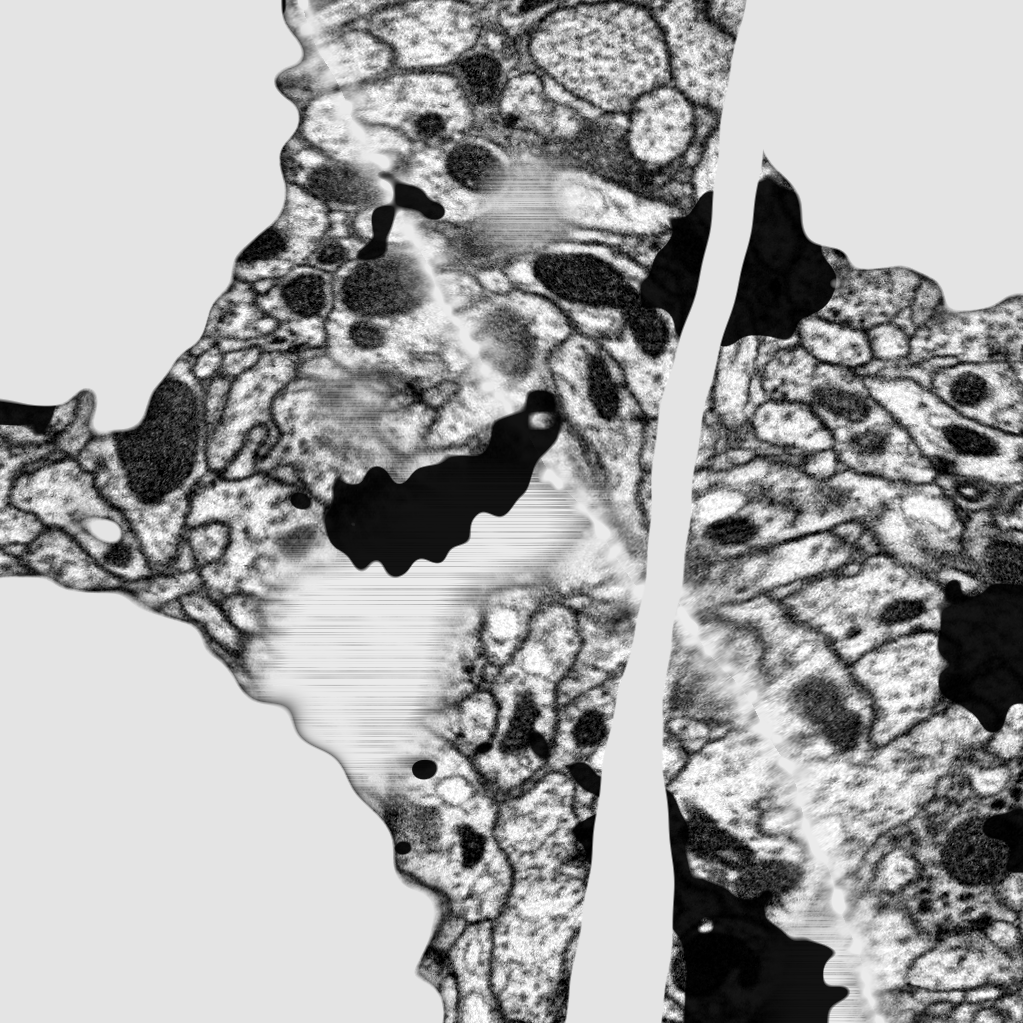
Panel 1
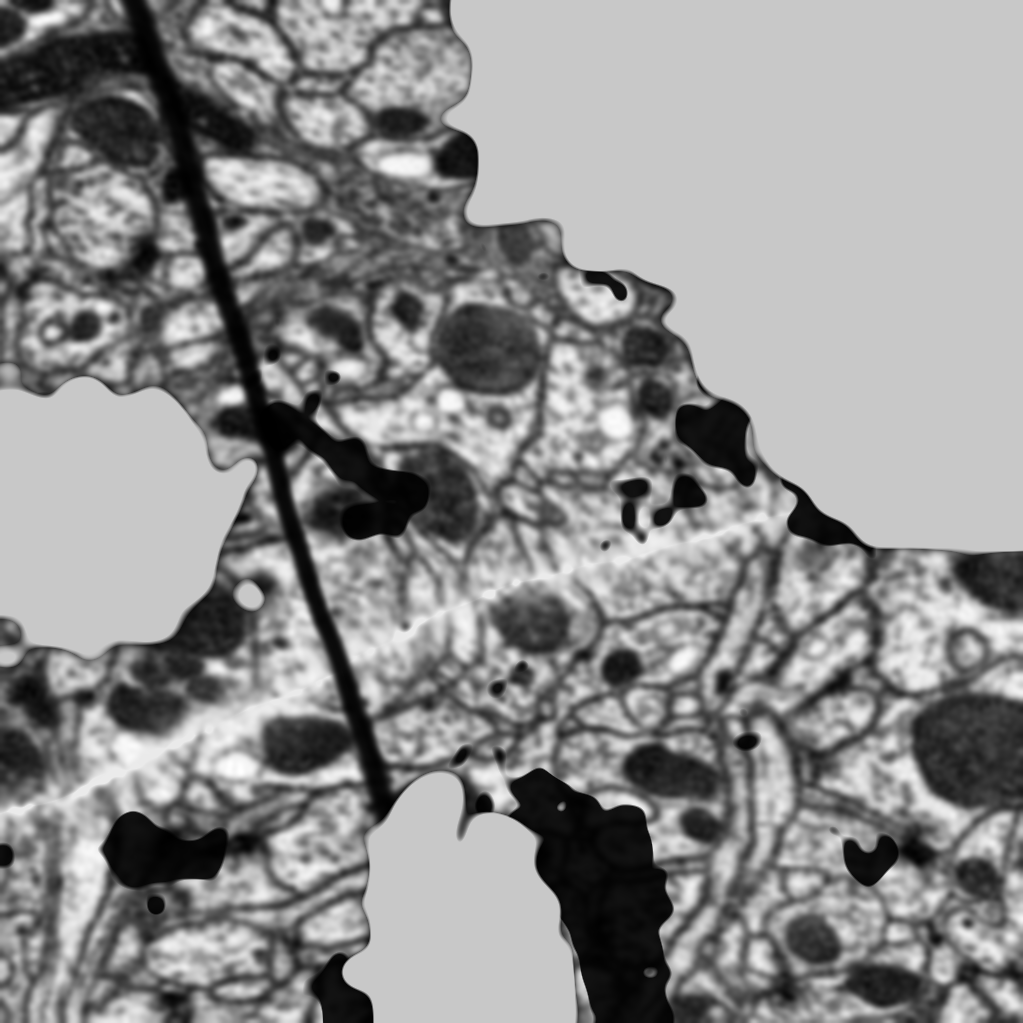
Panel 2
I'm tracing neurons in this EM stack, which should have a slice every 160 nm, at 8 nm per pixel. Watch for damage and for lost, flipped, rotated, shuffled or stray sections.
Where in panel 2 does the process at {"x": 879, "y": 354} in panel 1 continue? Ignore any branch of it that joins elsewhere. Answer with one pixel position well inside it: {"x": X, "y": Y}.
{"x": 187, "y": 272}

